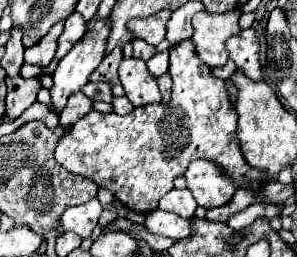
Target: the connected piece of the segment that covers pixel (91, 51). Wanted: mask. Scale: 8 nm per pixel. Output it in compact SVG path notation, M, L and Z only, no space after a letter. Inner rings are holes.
M108 19L88 21L86 35L78 41L66 57L58 61L56 71L52 73L54 85L50 89L52 101L48 105L56 115L66 107L66 101L72 93L78 93L86 83L90 73L104 59L104 45L108 35Z

